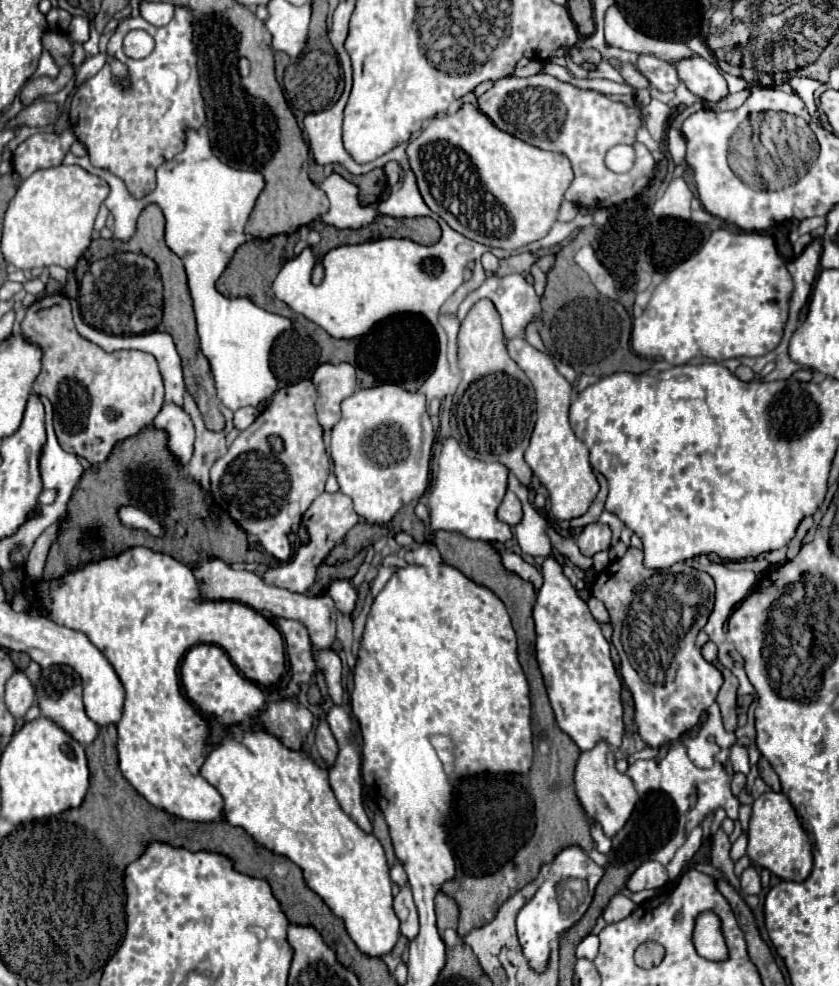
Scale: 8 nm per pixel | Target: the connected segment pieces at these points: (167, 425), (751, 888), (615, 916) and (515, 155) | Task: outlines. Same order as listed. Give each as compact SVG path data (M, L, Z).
M164 404L154 418L154 428L166 432L170 454L178 466L186 466L194 452L194 426L190 416L182 408L176 408L176 404Z
M750 866L744 870L744 874L740 876L740 886L742 886L742 892L744 894L760 894L760 876L758 872Z
M618 894L618 896L614 896L614 898L610 900L610 904L606 906L602 918L606 920L606 924L616 924L616 922L628 918L634 910L636 910L636 904L634 904L628 896Z
M462 104L452 116L434 116L420 136L408 144L406 156L418 190L434 214L470 240L502 250L518 250L544 238L556 222L560 202L572 182L572 168L564 154L540 150L500 130L476 104Z

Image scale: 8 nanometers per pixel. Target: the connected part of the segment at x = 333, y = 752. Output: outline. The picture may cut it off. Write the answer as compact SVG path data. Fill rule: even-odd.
M326 712L320 716L320 724L316 728L316 748L318 748L324 764L328 768L332 768L336 762L336 756L338 756L338 742L334 738L328 722L326 722Z

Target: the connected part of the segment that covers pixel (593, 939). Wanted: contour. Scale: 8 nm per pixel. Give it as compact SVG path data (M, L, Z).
M590 934L590 936L586 936L586 938L580 942L580 946L578 946L578 950L576 950L576 956L578 956L578 958L594 960L596 954L598 954L598 936L596 936L596 934Z

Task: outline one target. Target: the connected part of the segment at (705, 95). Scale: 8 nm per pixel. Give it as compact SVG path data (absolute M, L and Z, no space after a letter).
M704 58L682 60L680 64L676 64L676 70L680 80L688 86L688 90L702 100L720 102L730 94L720 70Z

